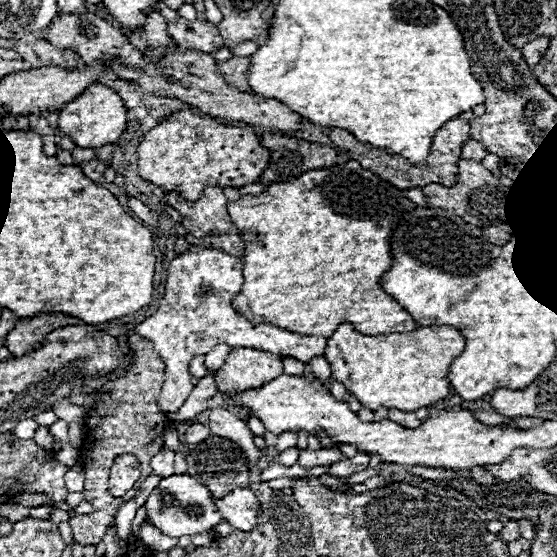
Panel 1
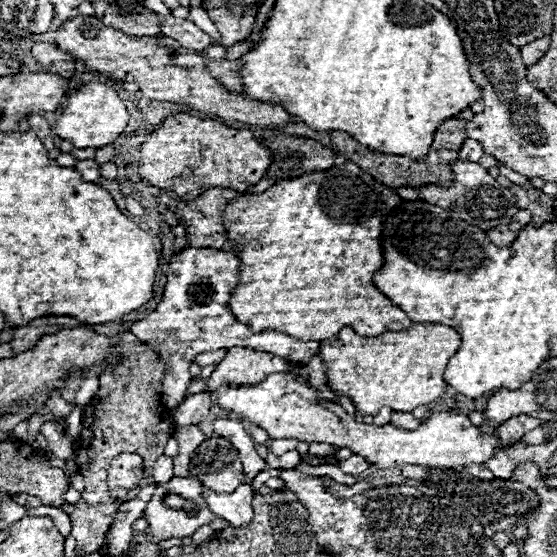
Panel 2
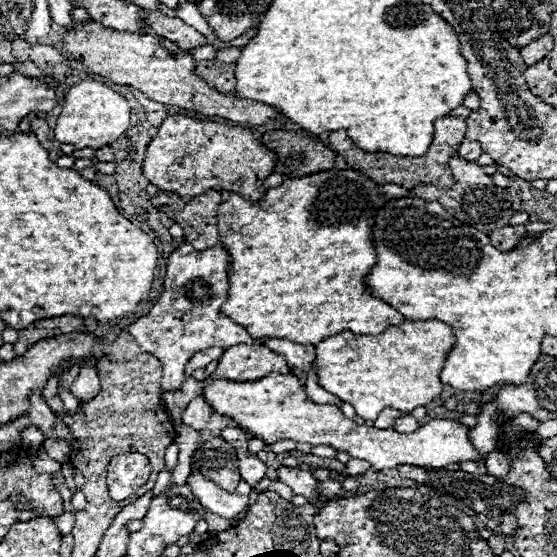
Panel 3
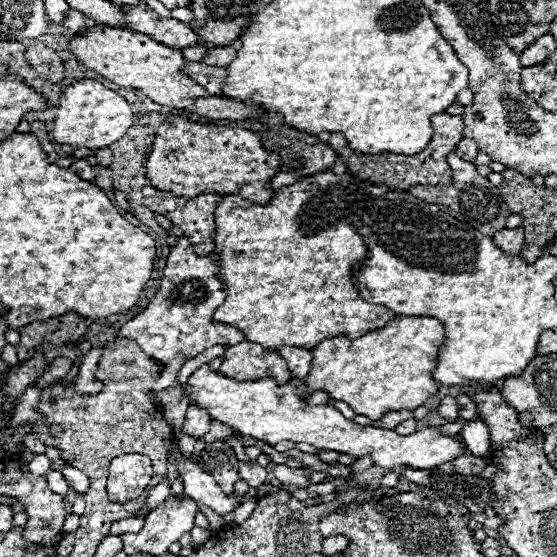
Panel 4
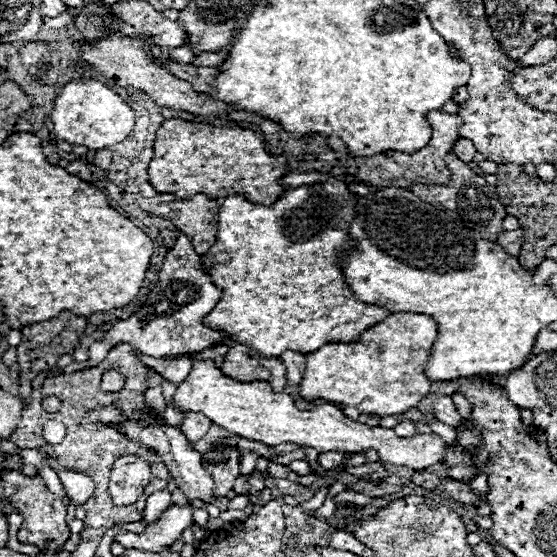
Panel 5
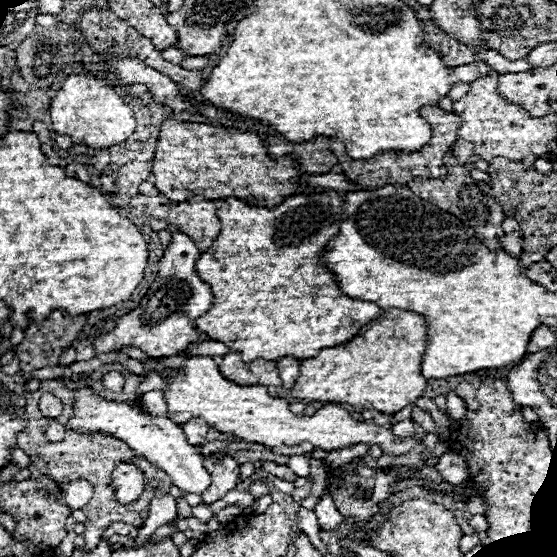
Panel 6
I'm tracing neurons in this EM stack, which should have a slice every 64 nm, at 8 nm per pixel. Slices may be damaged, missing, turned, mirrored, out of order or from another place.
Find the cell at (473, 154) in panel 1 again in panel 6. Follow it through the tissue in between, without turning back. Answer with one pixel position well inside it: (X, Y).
(463, 151)

